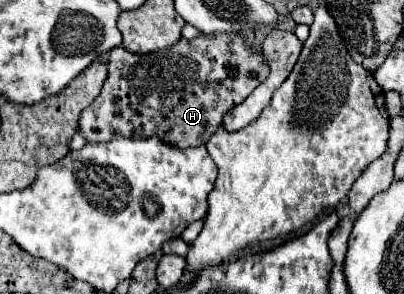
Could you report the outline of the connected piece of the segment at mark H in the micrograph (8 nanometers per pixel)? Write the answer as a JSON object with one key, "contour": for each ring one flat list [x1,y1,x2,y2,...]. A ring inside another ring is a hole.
{"contour":[[224,32,218,36,200,34,196,40,180,38,174,46,156,50,150,54,132,54,122,46,110,50,108,56,108,78,98,98,82,112,78,130,84,134,88,144,110,142,114,134,128,138,152,138,158,136,162,142,174,148,202,146,218,130,226,112,246,100,246,96,262,84,270,74,266,56,260,50,252,50,250,44,238,32]]}

